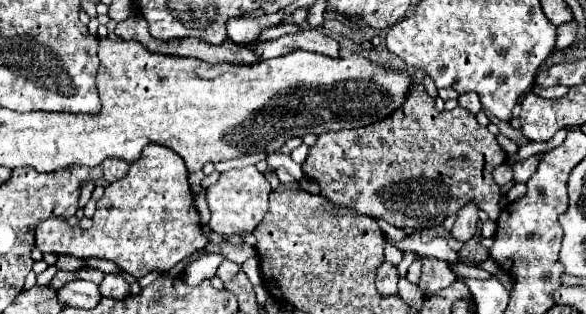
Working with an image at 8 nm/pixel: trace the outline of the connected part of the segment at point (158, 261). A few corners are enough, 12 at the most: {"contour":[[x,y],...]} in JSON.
{"contour":[[147,145],[91,229],[47,219],[41,253],[137,279],[205,245],[183,159]]}

